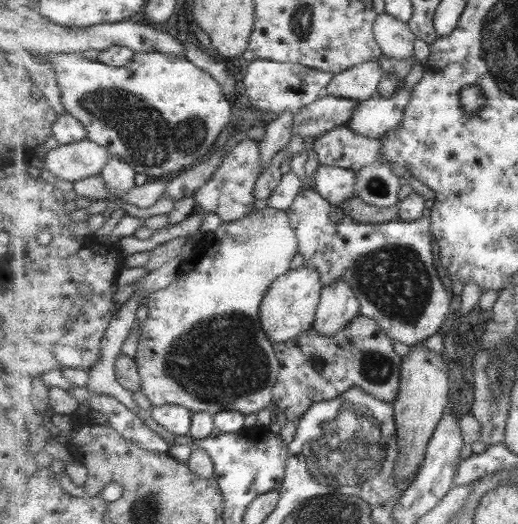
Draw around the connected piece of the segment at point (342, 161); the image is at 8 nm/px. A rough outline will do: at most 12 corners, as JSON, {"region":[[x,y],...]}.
{"region":[[338,126],[314,141],[319,165],[358,172],[374,162],[398,176],[408,169],[384,157],[382,140]]}

